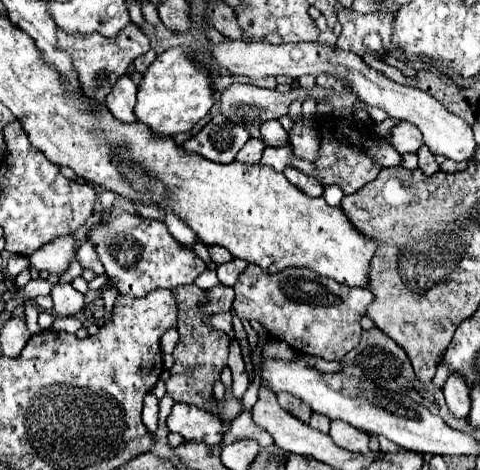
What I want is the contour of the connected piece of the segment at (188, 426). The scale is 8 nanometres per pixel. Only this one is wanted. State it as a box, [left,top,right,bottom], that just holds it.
[166,403,222,445]

